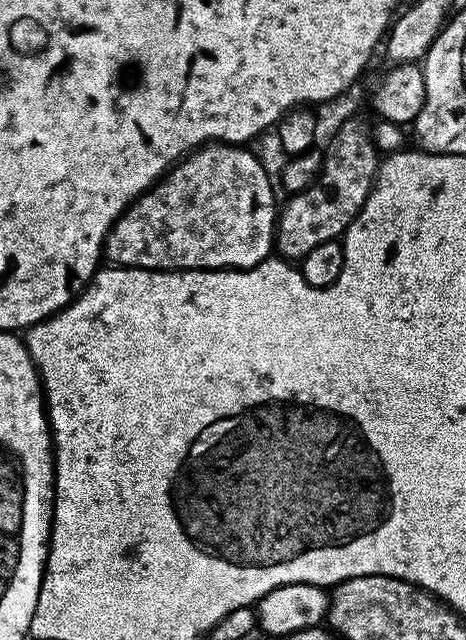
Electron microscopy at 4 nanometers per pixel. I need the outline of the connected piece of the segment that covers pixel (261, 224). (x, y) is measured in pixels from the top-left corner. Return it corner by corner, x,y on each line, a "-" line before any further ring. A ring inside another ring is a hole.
209,143
201,145
199,149
188,154
183,161
176,162
148,192
142,194
130,208
124,212
114,223
114,227
108,233
104,241
103,256
108,257
113,266
125,269
254,269
262,262
269,260
274,249
276,236
276,218
278,216
278,201
276,205
276,193
274,181
268,178
264,165
251,153
251,148
243,145
226,145
223,143

